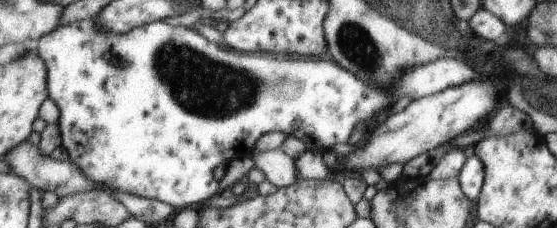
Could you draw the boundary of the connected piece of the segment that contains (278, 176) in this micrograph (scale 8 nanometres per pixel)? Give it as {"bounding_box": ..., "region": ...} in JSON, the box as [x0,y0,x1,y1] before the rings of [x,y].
{"bounding_box":[251,147,299,188],"region":[[[253,147],[251,158],[255,167],[263,171],[266,179],[269,179],[277,188],[293,185],[299,179],[295,160],[281,148],[261,152]]]}

